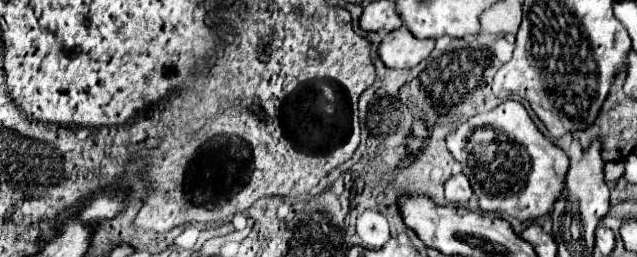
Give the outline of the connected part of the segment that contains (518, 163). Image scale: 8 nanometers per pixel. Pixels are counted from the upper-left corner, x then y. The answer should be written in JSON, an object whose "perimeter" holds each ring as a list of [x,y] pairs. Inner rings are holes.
{"perimeter":[[[506,101],[488,113],[472,117],[446,137],[446,145],[454,159],[460,161],[462,173],[470,179],[486,213],[532,221],[548,215],[562,195],[570,161],[560,147],[538,131],[526,107],[518,101]],[[534,201],[538,207],[532,207]]]}

